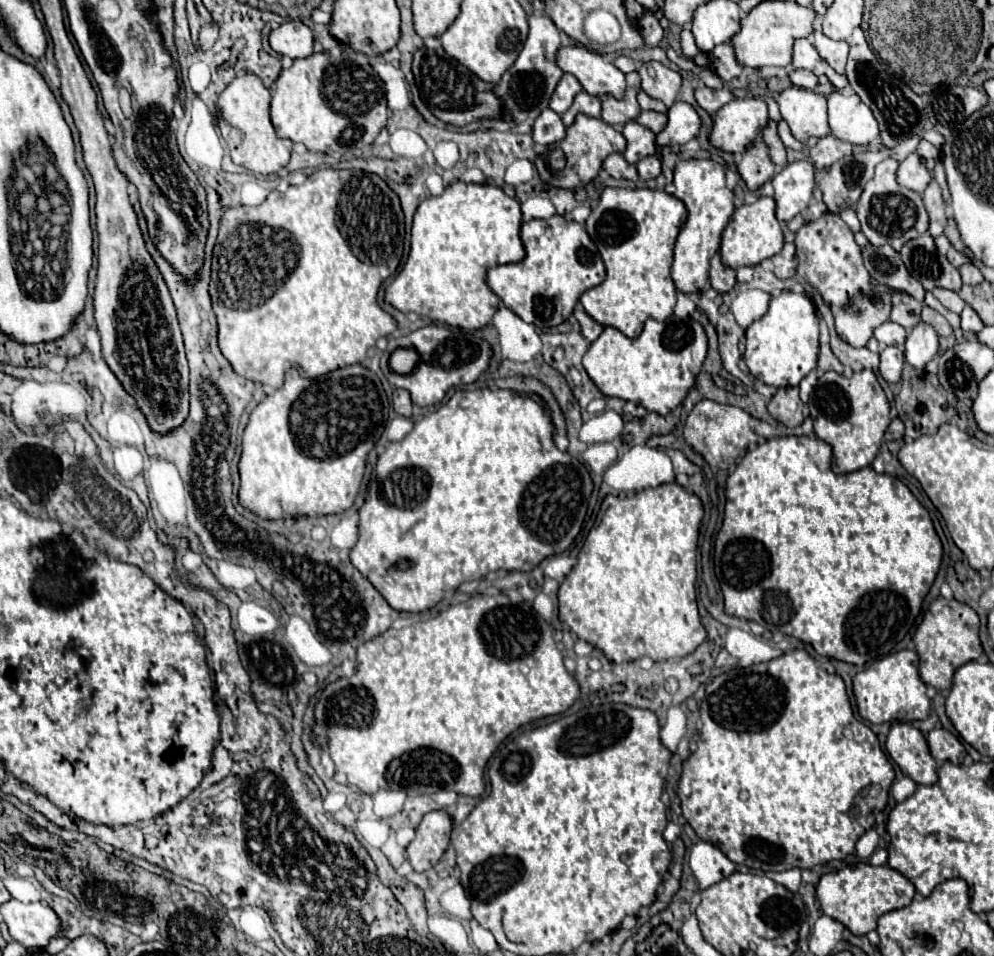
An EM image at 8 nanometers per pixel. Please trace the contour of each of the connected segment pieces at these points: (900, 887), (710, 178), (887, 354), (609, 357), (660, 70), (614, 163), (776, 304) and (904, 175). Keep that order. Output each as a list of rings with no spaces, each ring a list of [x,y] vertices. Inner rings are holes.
[[[869,863],[847,865],[821,877],[817,883],[817,899],[821,911],[835,921],[843,923],[853,935],[865,935],[877,927],[877,919],[883,913],[901,909],[913,901],[915,887],[899,871],[891,867],[873,867]]]
[[[687,159],[677,163],[673,185],[675,185],[675,197],[685,203],[689,217],[683,229],[679,231],[675,243],[675,261],[671,267],[671,275],[675,279],[675,287],[681,293],[695,293],[705,289],[709,283],[709,259],[717,253],[721,243],[721,233],[735,211],[733,191],[727,187],[723,165],[711,159],[705,161]]]
[[[883,347],[881,349],[881,365],[879,371],[887,383],[897,383],[901,379],[905,357],[899,347]]]
[[[677,317],[665,321],[647,319],[643,333],[637,339],[625,337],[615,327],[605,327],[603,333],[589,345],[583,357],[583,367],[603,395],[633,401],[659,415],[669,415],[695,383],[707,355],[707,335],[701,323],[685,323]]]
[[[649,61],[643,63],[639,67],[639,75],[641,75],[641,83],[643,83],[643,91],[653,97],[653,99],[661,99],[667,107],[671,107],[677,99],[677,93],[681,89],[681,75],[657,61]],[[649,69],[653,69],[653,75],[649,73]]]
[[[621,153],[609,155],[609,157],[605,159],[605,163],[603,163],[603,169],[605,169],[613,179],[621,179],[621,177],[623,177],[623,179],[633,179],[633,181],[639,179],[637,167],[631,165],[631,163],[627,163]]]
[[[783,291],[771,297],[769,311],[745,331],[745,363],[753,377],[771,385],[787,387],[799,381],[817,367],[819,357],[819,317],[813,301],[803,293]]]
[[[911,153],[905,161],[901,161],[899,171],[897,171],[897,183],[901,183],[903,187],[923,193],[925,187],[931,183],[931,179],[933,179],[931,171],[919,163],[917,153]]]

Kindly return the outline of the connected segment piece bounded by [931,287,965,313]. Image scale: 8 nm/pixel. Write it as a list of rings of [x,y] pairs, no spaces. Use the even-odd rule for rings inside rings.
[[[937,287],[937,289],[933,289],[931,291],[949,311],[953,311],[953,313],[961,313],[963,311],[963,307],[965,307],[965,301],[955,293],[955,291],[949,291],[949,289],[941,289],[941,287]]]

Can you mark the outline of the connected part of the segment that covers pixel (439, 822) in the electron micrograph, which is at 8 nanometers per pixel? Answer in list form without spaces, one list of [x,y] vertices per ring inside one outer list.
[[[431,811],[417,827],[415,839],[407,847],[407,861],[415,871],[431,869],[449,847],[453,819],[447,811]]]

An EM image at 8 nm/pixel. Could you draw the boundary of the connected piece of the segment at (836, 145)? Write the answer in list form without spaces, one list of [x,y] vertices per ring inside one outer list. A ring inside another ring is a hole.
[[[833,135],[821,137],[817,141],[817,145],[811,147],[811,151],[809,151],[809,157],[813,159],[817,169],[827,169],[847,155],[851,155],[851,145],[847,141],[833,137]]]

